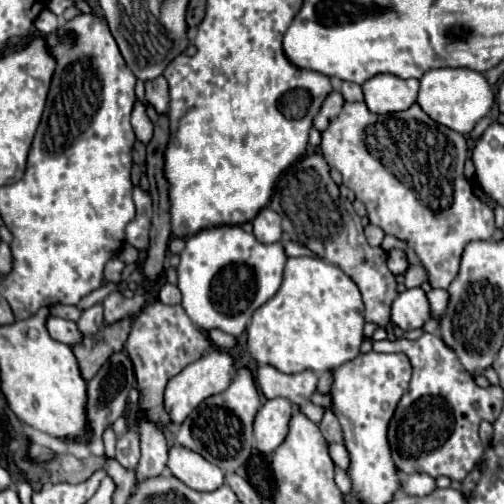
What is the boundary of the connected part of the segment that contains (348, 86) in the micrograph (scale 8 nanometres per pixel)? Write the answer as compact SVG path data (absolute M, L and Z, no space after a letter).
M340 82L340 94L344 96L346 102L362 102L364 96L362 96L362 86L356 84L356 82Z

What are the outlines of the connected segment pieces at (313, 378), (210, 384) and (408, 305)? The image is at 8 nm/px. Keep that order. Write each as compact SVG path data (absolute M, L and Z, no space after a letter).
M260 366L258 368L258 386L266 398L288 398L292 404L300 406L308 402L310 396L316 392L318 376L312 370L298 372L298 374L284 374L274 366Z
M208 352L204 354L200 360L188 364L180 374L176 374L174 378L170 378L170 382L166 384L164 390L164 410L170 416L170 424L178 426L186 420L186 416L208 396L212 394L220 394L222 390L228 388L230 380L232 380L232 370L234 370L234 362L228 354L224 352Z
M422 288L404 290L392 304L390 320L402 330L422 328L428 318L430 318L430 302Z

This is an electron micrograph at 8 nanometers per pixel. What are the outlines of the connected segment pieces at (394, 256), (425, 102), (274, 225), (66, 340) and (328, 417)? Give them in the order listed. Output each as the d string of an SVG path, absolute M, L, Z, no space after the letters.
M392 248L388 252L388 268L392 274L404 274L406 268L408 268L408 260L406 260L406 254L404 250L398 250L398 248Z
M436 68L428 70L420 78L420 92L418 92L418 104L422 110L434 118L434 122L452 128L454 132L468 134L476 126L478 120L482 120L492 104L494 104L494 92L486 78L478 74L476 70L466 68Z
M264 208L260 210L260 214L254 218L254 236L258 238L258 242L262 244L272 244L278 242L282 236L282 226L280 226L280 218L274 210Z
M50 316L46 326L48 326L48 332L54 340L58 340L62 344L68 344L68 346L74 346L74 342L78 342L78 338L84 338L84 334L78 330L76 322L72 322L72 320Z
M326 408L324 416L322 416L320 430L328 442L342 442L342 428L340 428L338 418L334 416L334 412L330 408Z

